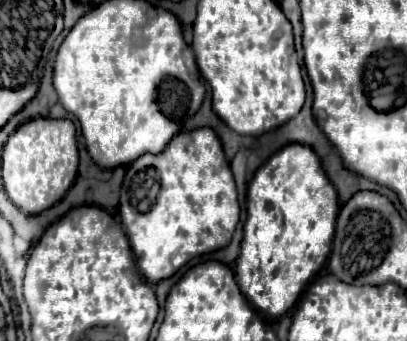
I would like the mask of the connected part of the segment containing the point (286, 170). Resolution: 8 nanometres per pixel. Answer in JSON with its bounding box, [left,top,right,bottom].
[236,144,338,316]

